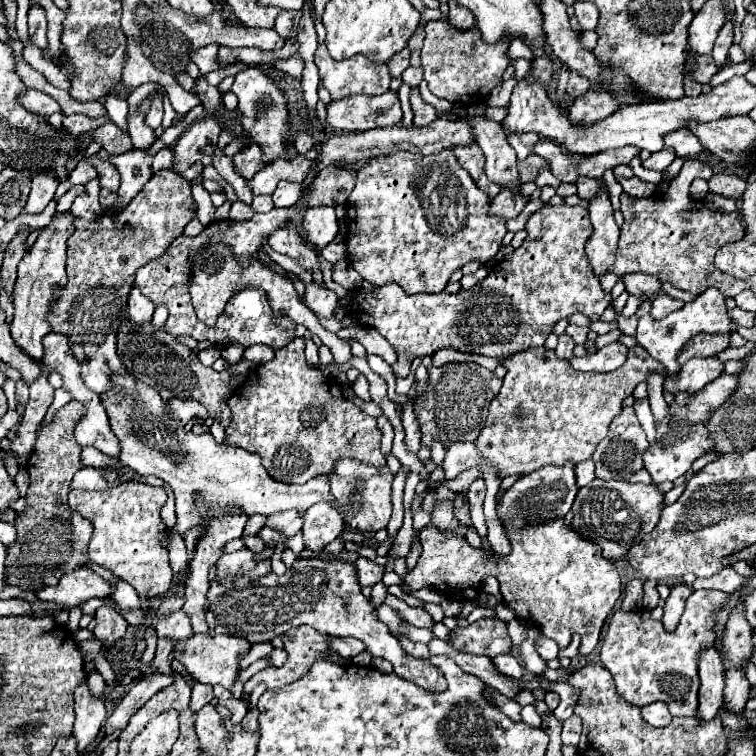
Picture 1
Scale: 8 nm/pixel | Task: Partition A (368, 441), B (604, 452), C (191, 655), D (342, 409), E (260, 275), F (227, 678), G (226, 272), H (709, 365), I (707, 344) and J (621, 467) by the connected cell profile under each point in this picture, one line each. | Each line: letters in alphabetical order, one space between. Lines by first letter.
A D
B J
C F
E G
H
I

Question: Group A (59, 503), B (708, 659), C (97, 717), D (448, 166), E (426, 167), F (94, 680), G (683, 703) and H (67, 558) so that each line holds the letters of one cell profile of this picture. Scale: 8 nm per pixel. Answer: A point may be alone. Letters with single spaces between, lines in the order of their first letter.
A H
B
C
D E
F
G

